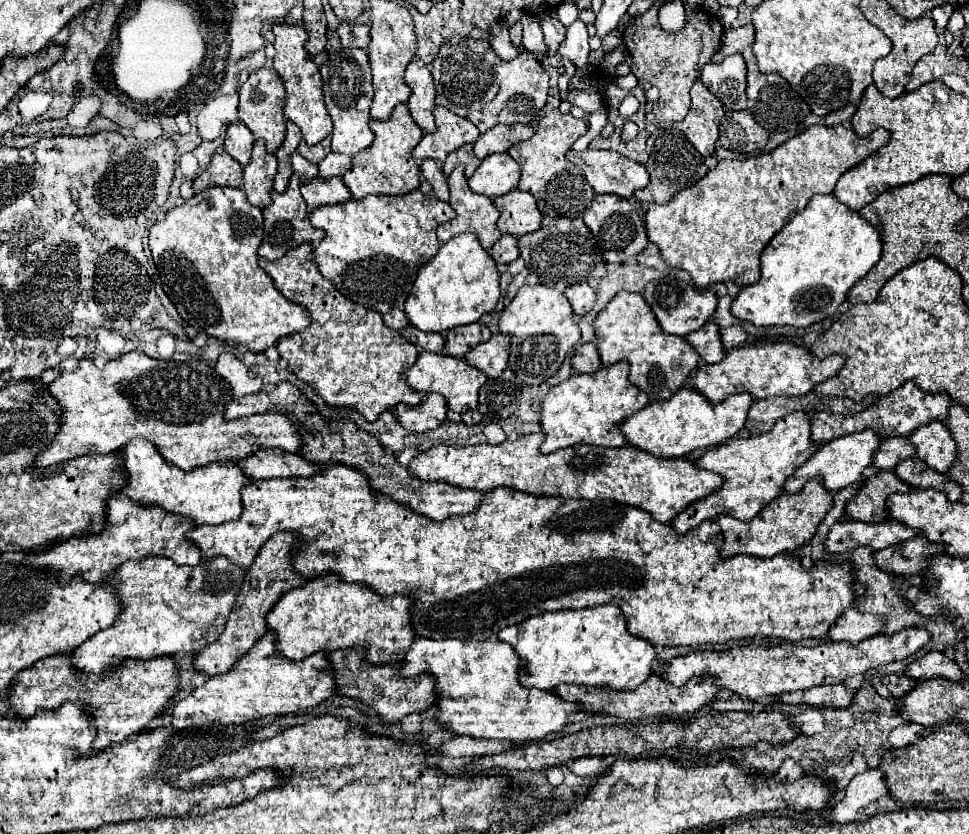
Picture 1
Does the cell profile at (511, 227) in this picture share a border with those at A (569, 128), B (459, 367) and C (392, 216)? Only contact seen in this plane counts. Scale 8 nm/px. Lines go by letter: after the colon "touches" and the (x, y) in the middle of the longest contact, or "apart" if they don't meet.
A: touches (534, 199)
B: apart
C: apart

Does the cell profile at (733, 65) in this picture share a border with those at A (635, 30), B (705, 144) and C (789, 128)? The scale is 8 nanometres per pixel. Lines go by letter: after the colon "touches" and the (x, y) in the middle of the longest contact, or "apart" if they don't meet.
A: touches (702, 68)
B: touches (713, 94)
C: touches (746, 79)

